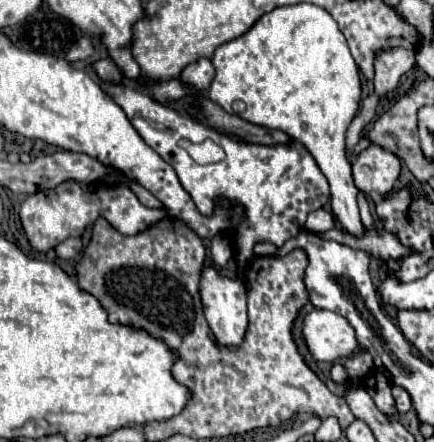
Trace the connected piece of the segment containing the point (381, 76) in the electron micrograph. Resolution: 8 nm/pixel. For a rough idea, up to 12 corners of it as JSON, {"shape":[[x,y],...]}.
{"shape":[[378,52],[374,92],[392,92],[414,68],[414,52]]}

